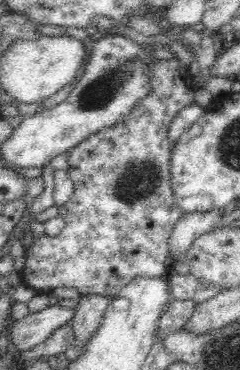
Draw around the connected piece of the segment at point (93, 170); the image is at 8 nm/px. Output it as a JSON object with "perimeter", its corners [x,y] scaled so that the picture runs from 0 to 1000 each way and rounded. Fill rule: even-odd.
{"perimeter":[[[738,157],[717,159],[654,159],[621,176],[621,251],[579,268],[571,278],[554,281],[546,300],[496,327],[496,332],[471,332],[463,343],[438,343],[388,365],[371,365],[363,376],[338,378],[292,408],[292,424],[275,449],[296,492],[308,503],[308,516],[288,532],[288,543],[254,557],[254,586],[267,592],[267,614],[242,635],[204,638],[196,632],[146,641],[129,662],[104,668],[100,695],[104,714],[83,727],[71,754],[83,765],[133,781],[150,795],[225,795],[267,792],[275,778],[321,781],[338,795],[421,795],[463,803],[479,797],[508,776],[546,759],[563,746],[613,743],[629,749],[692,743],[696,722],[708,711],[704,684],[704,651],[717,632],[721,611],[738,603],[738,595],[767,578],[767,570],[729,551],[729,535],[713,524],[713,484],[708,484],[708,397],[717,384],[696,378],[696,349],[704,349],[704,332],[721,327],[721,316],[779,284],[808,278],[808,257],[825,235],[808,219],[808,208],[792,192],[779,189],[754,165]]]}

